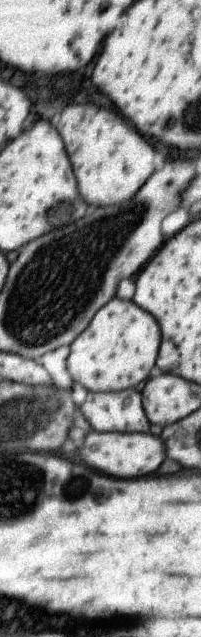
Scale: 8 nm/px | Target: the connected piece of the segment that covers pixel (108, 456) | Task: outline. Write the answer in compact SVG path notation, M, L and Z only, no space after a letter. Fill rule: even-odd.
M89 430L77 454L83 464L91 466L97 472L105 470L105 474L109 474L111 478L141 478L155 472L155 468L163 462L165 458L163 450L165 450L164 440L157 432L100 433Z

